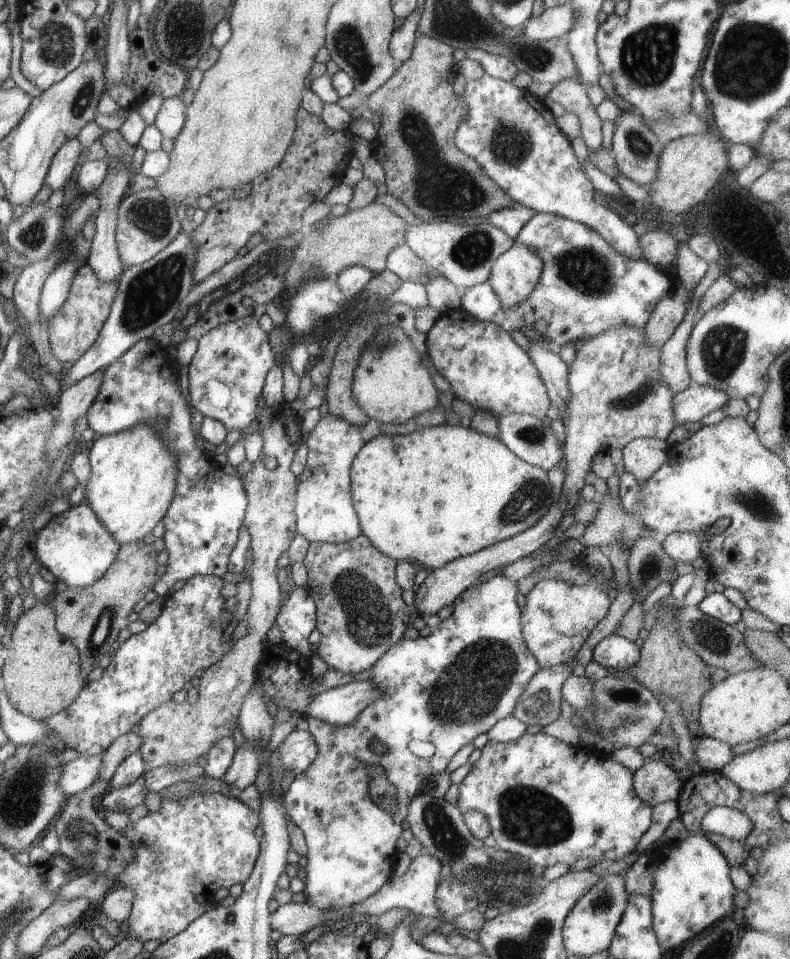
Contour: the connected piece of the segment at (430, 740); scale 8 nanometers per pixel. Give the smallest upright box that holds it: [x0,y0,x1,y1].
[281,572,540,909]

